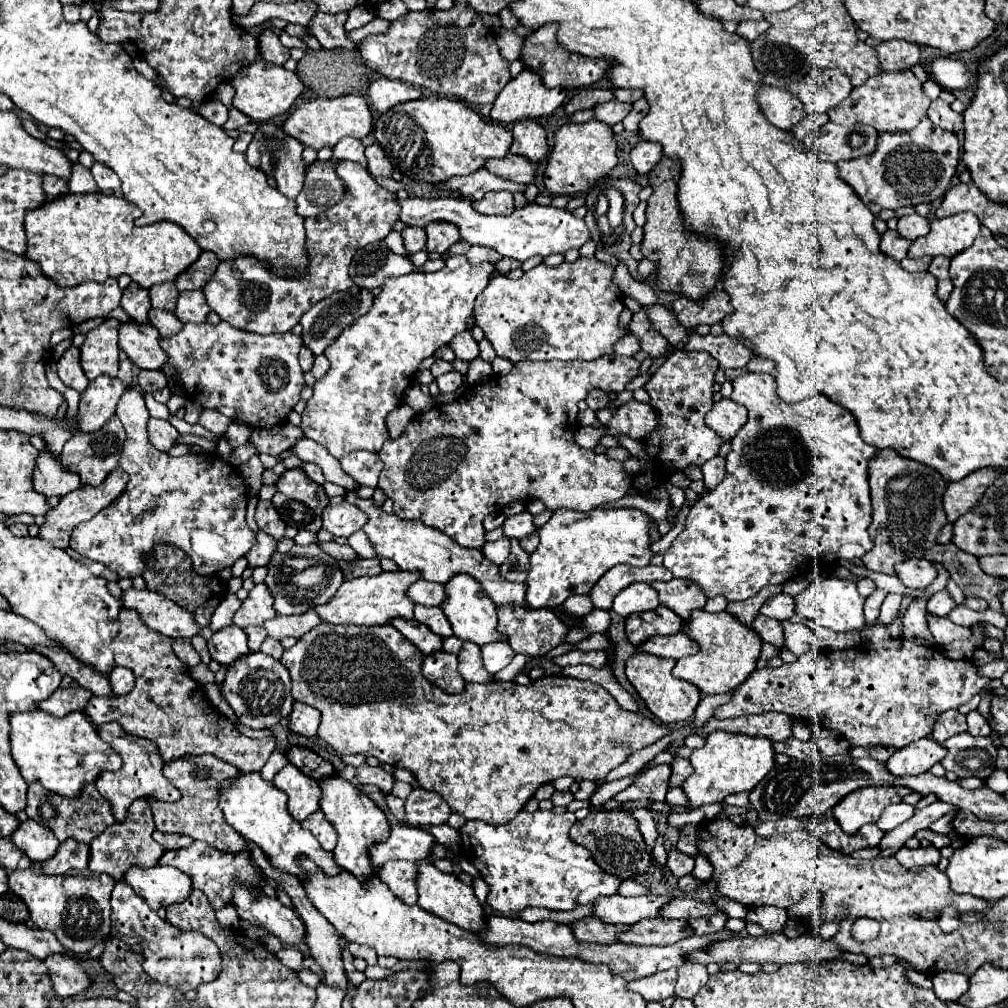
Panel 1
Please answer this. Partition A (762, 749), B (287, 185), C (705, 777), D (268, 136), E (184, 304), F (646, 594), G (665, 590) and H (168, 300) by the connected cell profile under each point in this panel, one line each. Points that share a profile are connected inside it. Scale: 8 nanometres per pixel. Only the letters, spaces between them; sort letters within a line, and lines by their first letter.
A C
B D
E
F
G
H

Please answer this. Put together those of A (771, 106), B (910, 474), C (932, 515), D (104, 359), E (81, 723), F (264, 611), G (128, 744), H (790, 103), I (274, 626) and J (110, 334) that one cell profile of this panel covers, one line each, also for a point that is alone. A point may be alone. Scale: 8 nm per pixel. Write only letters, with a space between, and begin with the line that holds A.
A H
B C
D J
E
F
G
I

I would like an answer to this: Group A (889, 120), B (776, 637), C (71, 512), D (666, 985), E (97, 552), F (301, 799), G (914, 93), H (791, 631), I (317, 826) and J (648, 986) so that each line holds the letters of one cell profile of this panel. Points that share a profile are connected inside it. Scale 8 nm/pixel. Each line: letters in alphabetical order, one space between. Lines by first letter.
A G
B
C
D J
E
F
H
I

